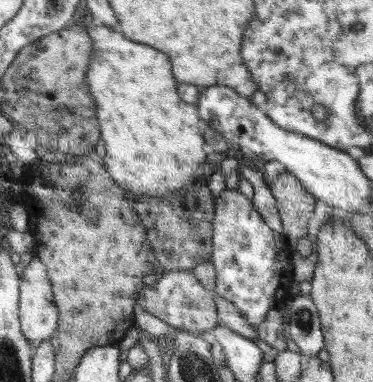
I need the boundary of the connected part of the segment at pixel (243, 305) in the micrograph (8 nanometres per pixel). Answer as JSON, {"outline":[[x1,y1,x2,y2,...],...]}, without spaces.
{"outline":[[225,188,216,201,215,256,210,261,214,265,217,281,213,292,234,304,247,321,257,328,277,302,287,303,290,298,295,270,291,246,282,234,277,234,263,223,252,200,237,189]]}

